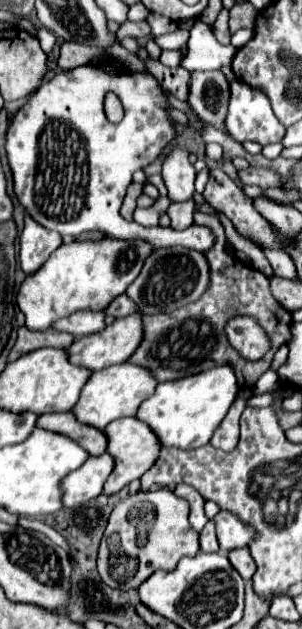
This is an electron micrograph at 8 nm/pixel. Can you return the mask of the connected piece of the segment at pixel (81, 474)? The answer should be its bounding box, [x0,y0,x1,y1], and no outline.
[62,453,114,507]

